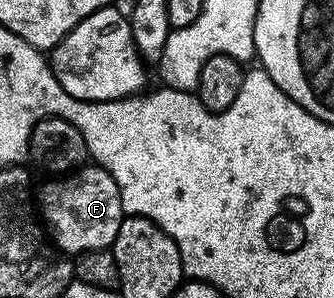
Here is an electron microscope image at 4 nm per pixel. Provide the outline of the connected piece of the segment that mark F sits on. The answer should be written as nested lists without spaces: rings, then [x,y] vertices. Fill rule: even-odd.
[[[87,165],[65,177],[46,182],[50,183],[42,187],[40,215],[59,251],[100,251],[113,244],[124,212],[116,181],[112,181],[103,167]]]

